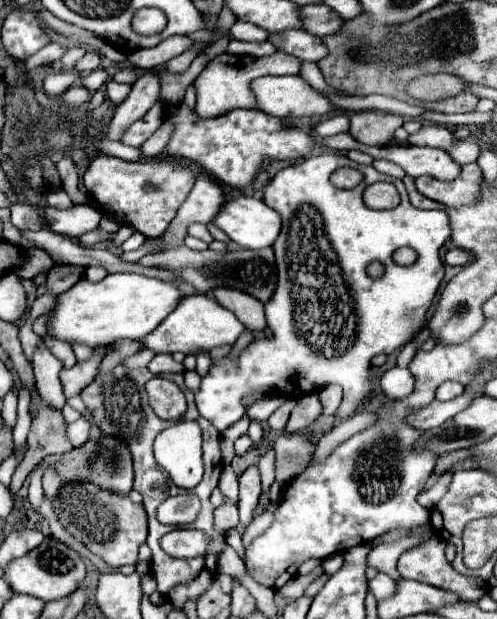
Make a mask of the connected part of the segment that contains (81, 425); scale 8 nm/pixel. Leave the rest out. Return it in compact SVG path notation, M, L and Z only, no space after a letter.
M84 416L68 424L68 438L74 446L82 446L88 440L88 434L90 434L90 422Z

